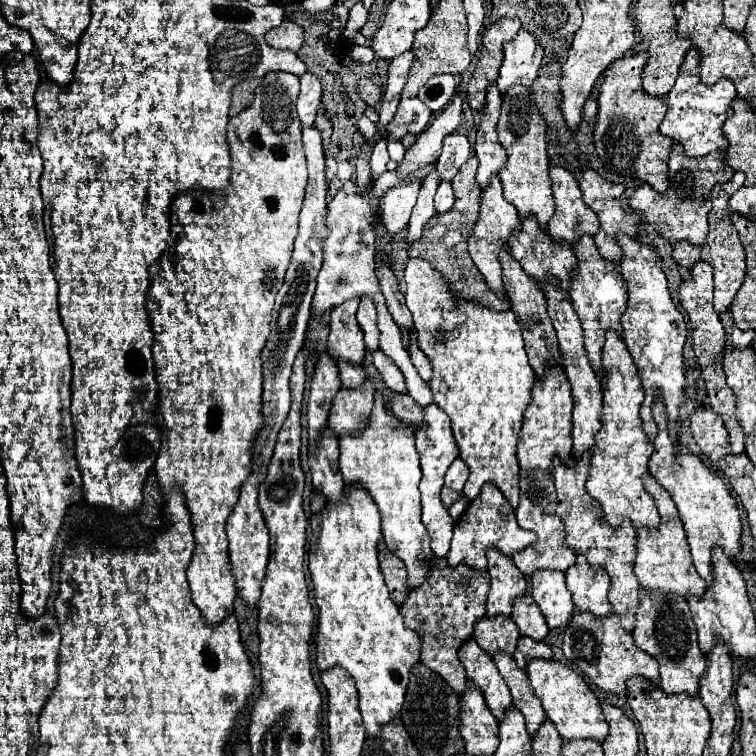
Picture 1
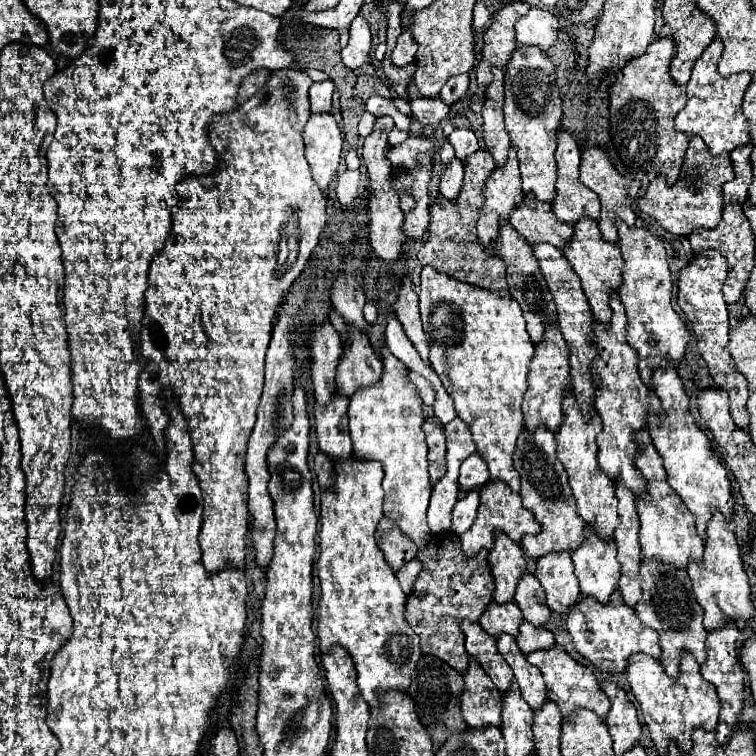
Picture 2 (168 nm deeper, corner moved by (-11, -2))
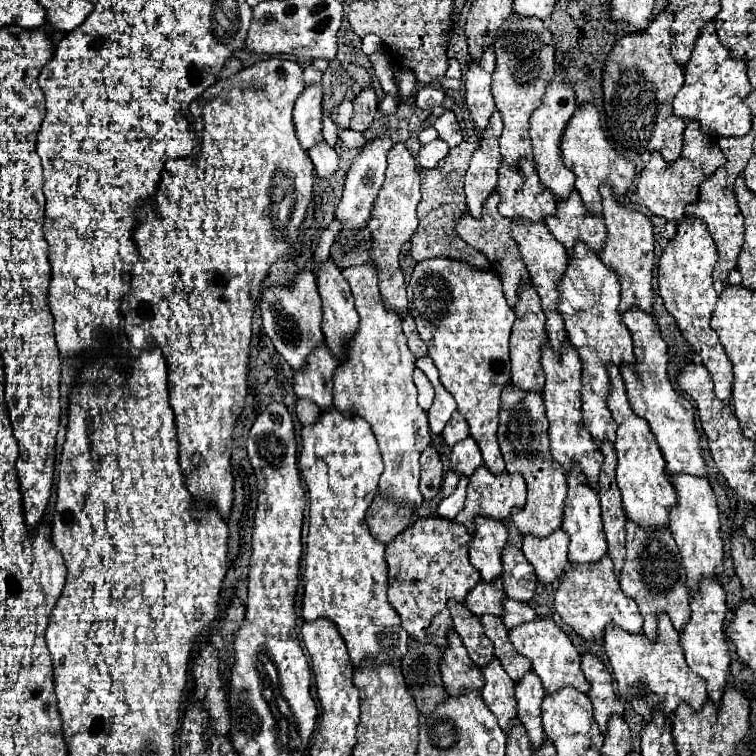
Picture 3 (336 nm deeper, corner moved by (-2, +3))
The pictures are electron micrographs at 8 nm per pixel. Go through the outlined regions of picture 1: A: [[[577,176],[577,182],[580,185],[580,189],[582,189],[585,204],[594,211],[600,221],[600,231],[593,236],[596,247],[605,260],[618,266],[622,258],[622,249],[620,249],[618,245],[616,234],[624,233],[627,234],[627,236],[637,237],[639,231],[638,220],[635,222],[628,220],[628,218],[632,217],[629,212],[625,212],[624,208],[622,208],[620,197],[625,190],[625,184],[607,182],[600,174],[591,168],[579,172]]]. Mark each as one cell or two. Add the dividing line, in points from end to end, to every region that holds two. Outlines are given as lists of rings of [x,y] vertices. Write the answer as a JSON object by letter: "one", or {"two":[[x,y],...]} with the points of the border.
{"A":"one"}

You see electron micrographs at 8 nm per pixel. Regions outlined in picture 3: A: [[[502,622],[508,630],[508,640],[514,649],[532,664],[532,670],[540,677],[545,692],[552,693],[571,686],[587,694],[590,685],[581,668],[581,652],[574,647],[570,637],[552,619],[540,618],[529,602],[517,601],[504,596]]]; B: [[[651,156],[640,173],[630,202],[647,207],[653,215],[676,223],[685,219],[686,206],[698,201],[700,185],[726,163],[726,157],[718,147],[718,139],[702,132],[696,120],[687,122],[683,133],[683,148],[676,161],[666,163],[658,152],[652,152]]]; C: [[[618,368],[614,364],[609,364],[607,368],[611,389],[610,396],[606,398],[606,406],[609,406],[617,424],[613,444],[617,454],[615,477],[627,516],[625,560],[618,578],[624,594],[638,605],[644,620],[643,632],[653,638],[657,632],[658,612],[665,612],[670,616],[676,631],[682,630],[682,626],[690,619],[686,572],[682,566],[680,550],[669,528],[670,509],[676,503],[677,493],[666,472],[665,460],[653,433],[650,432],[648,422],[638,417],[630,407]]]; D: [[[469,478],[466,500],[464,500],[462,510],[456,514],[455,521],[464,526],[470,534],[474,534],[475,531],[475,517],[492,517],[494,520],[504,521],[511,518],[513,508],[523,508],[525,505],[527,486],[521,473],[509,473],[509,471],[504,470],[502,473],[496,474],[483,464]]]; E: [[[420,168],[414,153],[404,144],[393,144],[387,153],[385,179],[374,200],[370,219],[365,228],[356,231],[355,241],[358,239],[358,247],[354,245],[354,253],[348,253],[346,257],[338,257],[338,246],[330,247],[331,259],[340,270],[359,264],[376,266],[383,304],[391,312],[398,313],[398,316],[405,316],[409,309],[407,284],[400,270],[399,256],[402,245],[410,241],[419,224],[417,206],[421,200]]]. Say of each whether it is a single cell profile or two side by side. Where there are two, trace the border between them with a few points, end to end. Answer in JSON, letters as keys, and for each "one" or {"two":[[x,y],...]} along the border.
{"A":{"two":[[538,617],[518,624],[508,630]]},"B":"one","C":{"two":[[627,518],[630,518],[640,527],[668,526]]},"D":"one","E":"one"}

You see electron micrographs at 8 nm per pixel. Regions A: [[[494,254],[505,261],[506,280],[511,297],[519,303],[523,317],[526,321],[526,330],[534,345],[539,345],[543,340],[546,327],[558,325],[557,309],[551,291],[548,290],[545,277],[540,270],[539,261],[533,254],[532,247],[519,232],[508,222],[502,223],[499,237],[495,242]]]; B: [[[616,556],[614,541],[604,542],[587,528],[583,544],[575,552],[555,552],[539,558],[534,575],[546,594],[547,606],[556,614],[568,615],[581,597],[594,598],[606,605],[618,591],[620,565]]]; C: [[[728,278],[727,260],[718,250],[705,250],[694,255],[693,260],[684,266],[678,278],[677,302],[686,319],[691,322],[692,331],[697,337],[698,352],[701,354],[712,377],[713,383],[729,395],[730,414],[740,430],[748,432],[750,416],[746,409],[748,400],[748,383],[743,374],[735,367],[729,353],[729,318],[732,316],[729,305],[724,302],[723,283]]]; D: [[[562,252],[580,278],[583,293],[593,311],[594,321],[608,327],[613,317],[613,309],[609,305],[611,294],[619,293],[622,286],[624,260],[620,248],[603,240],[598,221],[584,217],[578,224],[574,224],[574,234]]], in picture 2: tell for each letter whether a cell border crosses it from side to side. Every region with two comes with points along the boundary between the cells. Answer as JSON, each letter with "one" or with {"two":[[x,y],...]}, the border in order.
{"A":"one","B":{"two":[[572,553],[573,572],[582,596]]},"C":"one","D":"one"}

